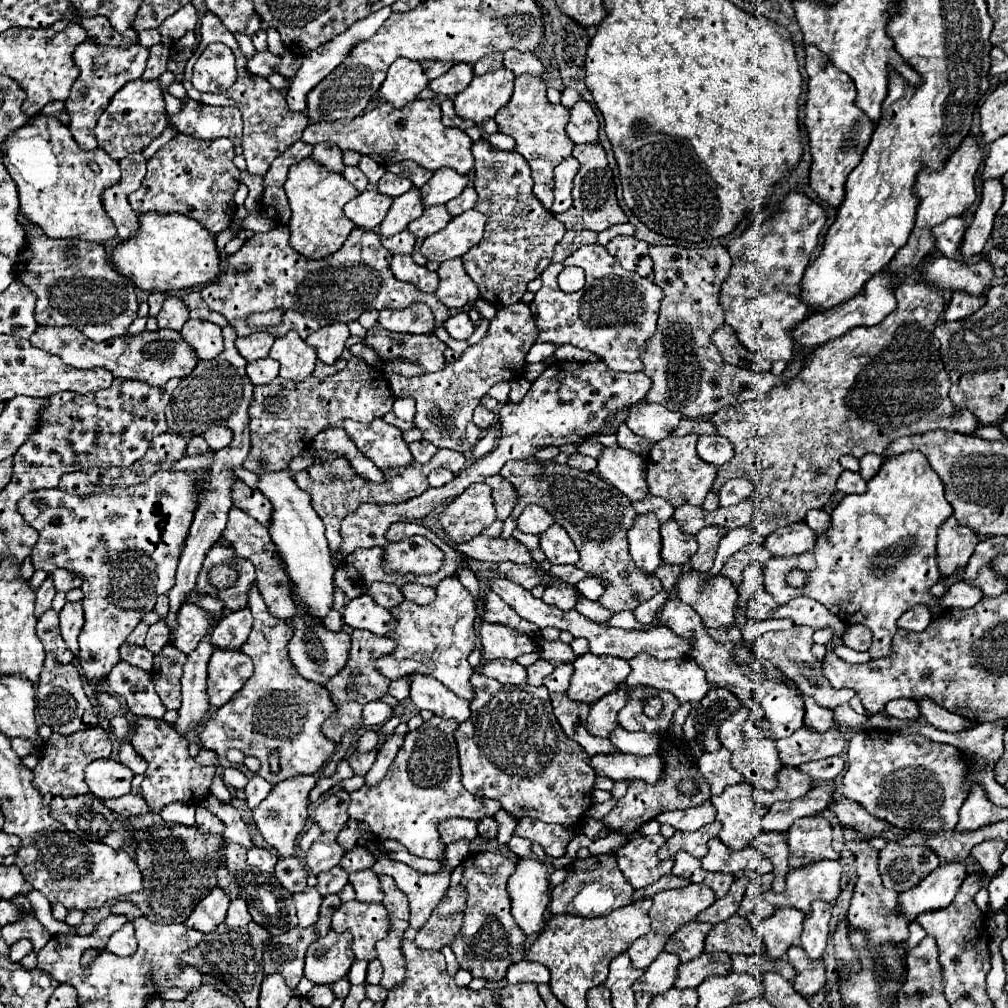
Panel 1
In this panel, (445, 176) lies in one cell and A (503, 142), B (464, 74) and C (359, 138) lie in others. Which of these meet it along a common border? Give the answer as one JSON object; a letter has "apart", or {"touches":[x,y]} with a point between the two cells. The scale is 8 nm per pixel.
{"A":"apart","B":"apart","C":{"touches":[451,168]}}

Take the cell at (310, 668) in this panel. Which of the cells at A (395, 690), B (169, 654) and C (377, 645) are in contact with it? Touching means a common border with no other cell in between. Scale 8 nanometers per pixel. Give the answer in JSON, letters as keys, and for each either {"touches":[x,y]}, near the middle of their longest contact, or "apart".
{"A":"apart","B":"apart","C":{"touches":[344,664]}}

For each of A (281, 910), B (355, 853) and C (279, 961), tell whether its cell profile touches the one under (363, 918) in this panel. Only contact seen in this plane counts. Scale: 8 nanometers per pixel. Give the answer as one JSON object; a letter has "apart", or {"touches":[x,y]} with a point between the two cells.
{"A":"apart","B":"apart","C":{"touches":[332,915]}}

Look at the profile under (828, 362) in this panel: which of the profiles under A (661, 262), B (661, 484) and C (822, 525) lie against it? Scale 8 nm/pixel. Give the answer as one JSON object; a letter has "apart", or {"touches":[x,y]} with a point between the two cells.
{"A":{"touches":[762,394]},"B":{"touches":[714,478]},"C":{"touches":[811,509]}}

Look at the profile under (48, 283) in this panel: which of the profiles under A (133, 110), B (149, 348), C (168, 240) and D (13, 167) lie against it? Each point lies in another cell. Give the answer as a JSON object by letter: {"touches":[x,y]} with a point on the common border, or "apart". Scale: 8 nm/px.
{"A":"apart","B":{"touches":[81,331]},"C":{"touches":[118,271]},"D":{"touches":[64,238]}}

